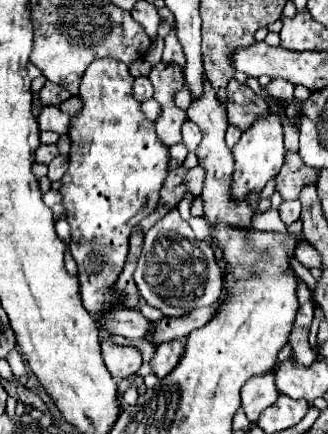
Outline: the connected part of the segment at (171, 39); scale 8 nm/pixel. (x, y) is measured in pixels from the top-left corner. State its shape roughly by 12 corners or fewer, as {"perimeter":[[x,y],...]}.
{"perimeter":[[175,28],[165,36],[163,62],[185,66]]}

